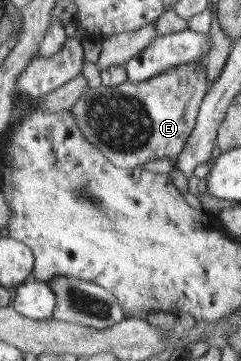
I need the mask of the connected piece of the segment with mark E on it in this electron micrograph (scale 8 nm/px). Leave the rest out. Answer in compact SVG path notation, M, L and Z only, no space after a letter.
M206 56L198 57L196 61L173 67L164 75L142 80L140 84L126 82L116 87L108 87L103 84L97 88L88 86L88 90L76 102L72 112L75 114L80 129L84 131L86 139L94 144L94 147L98 147L117 168L136 169L149 160L164 158L164 156L170 156L176 166L184 146L194 132L204 97L208 92L208 72L206 72L208 66L206 63Z

